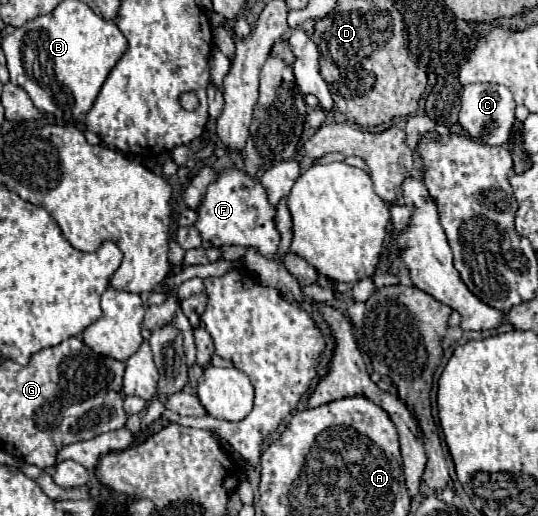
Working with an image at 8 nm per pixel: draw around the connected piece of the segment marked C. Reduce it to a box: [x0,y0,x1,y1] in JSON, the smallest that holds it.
[460,84,516,146]

